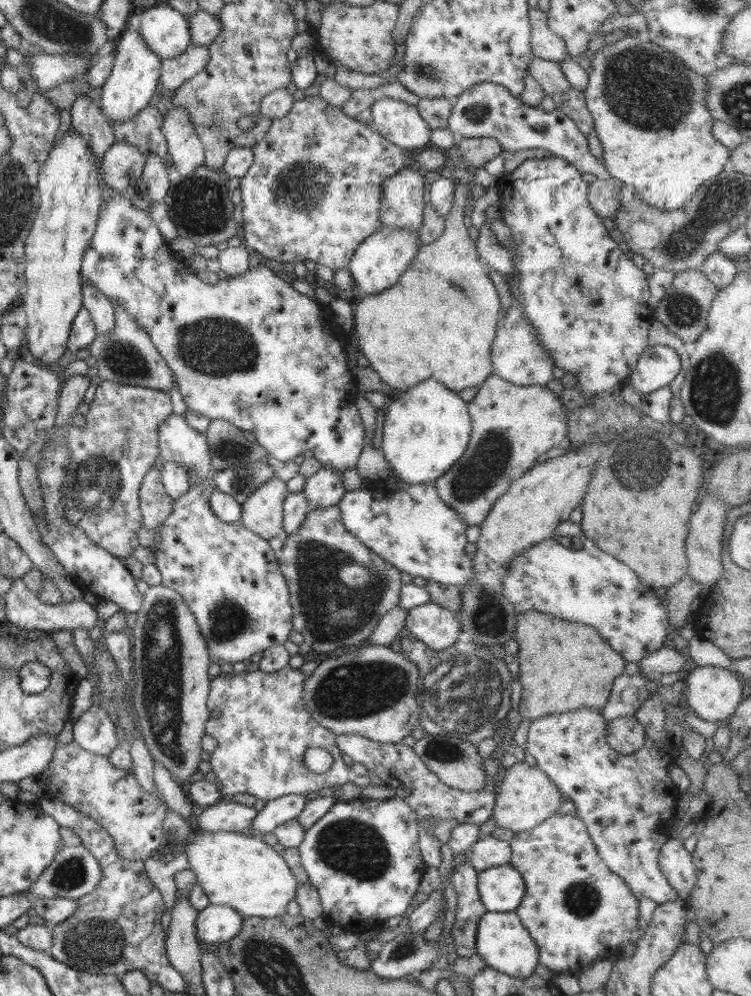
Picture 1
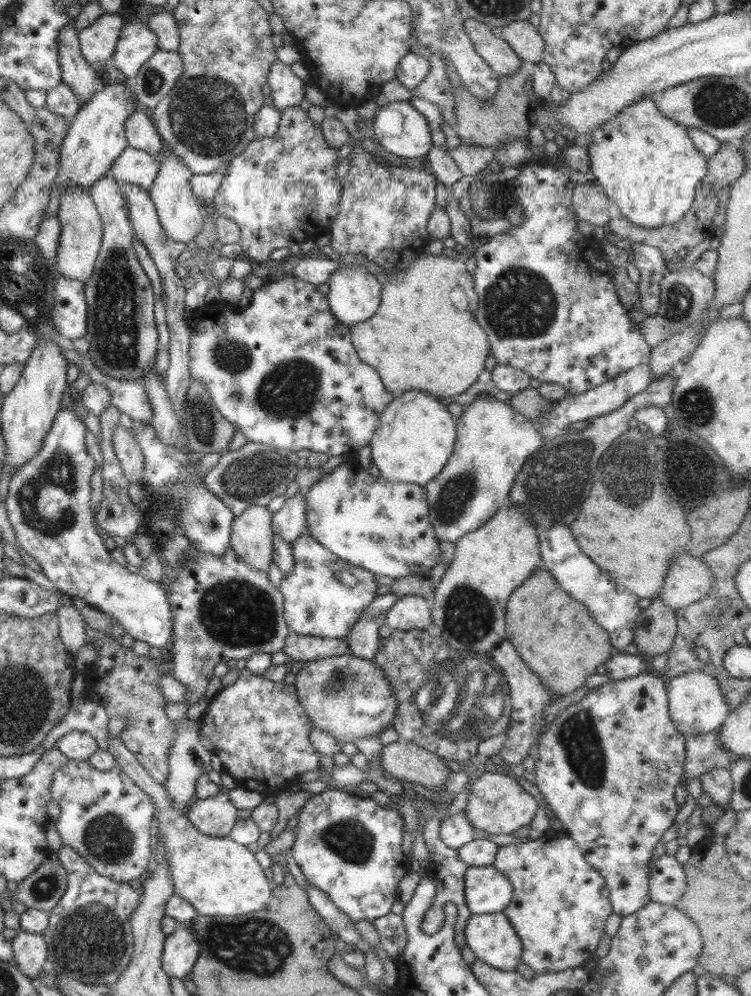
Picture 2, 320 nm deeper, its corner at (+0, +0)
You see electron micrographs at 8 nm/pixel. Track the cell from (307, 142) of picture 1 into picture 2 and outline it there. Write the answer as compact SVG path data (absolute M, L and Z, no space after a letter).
M289 106L279 111L281 119L278 130L272 136L257 137L235 156L224 169L224 180L220 181L220 190L209 205L216 216L228 217L241 231L243 253L258 262L258 265L269 264L269 256L274 249L300 245L316 239L320 234L328 234L338 216L342 180L336 176L338 148L328 146L324 140L321 125L308 117L307 111L300 106Z

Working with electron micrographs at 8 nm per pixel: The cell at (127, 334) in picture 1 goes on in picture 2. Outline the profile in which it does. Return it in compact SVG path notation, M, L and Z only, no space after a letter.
M111 175L102 177L89 192L102 222L103 237L94 272L84 285L88 311L87 355L104 375L120 380L142 380L158 359L154 291L132 247L135 232L119 182Z

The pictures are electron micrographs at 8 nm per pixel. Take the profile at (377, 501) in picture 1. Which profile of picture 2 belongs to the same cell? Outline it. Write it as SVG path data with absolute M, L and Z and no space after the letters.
M338 466L306 492L307 532L338 558L377 576L427 575L440 563L425 486L374 478L358 466Z

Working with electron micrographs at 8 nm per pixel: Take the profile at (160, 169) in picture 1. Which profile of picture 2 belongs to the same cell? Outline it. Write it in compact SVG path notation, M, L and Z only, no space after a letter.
M134 111L124 122L127 143L134 148L153 155L163 155L166 151L164 142L148 115Z

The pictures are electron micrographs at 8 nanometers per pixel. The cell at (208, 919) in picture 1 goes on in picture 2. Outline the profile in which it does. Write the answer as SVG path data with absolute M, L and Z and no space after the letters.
M191 923L179 925L167 936L161 956L162 968L169 977L187 980L200 952L198 936L193 934Z

